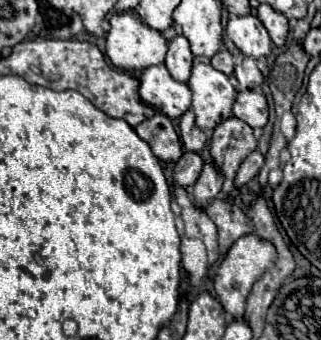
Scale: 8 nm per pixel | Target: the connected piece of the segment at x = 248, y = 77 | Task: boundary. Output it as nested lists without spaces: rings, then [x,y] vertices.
[[[243,56],[235,64],[235,78],[237,78],[240,90],[253,90],[263,84],[263,76],[251,56]]]

